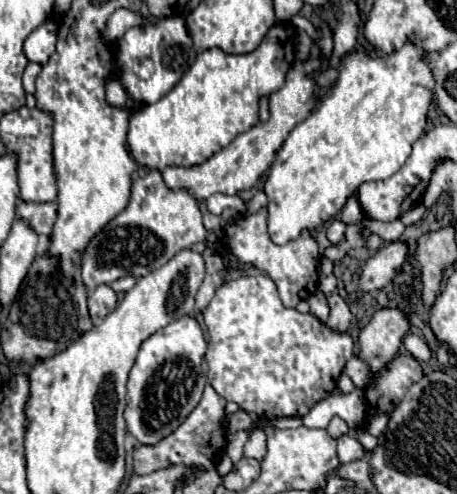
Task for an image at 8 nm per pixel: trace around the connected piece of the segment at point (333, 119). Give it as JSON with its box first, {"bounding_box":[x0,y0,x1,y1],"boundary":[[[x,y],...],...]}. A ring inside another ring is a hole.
{"bounding_box":[265,41,435,245],"boundary":[[[411,41],[399,51],[383,57],[371,57],[365,51],[351,51],[341,57],[335,83],[321,97],[317,109],[289,133],[267,177],[265,193],[269,197],[271,239],[279,245],[297,239],[303,229],[315,229],[337,215],[347,197],[351,197],[361,183],[387,179],[399,171],[411,153],[411,145],[425,131],[427,111],[435,91],[433,85],[435,79],[429,67],[429,53]]]}

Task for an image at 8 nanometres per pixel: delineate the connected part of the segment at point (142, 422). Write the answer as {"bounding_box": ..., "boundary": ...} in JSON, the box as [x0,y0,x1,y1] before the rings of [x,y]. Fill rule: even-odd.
{"bounding_box":[125,315,207,443],"boundary":[[[191,315],[171,321],[141,343],[135,365],[129,371],[125,407],[127,429],[139,443],[157,443],[163,435],[169,435],[179,427],[179,417],[183,423],[183,419],[199,405],[207,383],[203,367],[205,351],[207,341],[203,337],[203,329]]]}

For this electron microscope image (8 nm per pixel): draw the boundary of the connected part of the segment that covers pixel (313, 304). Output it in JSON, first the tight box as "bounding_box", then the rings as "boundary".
{"bounding_box":[309,291,329,321],"boundary":[[[317,291],[315,295],[311,295],[311,299],[309,299],[309,307],[311,307],[311,313],[319,319],[319,321],[327,321],[327,317],[329,317],[329,305],[327,305],[327,297],[321,293],[321,291]]]}

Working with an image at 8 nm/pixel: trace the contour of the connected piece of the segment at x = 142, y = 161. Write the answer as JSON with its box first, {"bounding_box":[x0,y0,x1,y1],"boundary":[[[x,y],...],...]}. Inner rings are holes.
{"bounding_box":[127,23,295,171],"boundary":[[[277,23],[263,37],[261,45],[251,53],[229,55],[219,47],[205,49],[203,53],[199,53],[191,69],[165,97],[161,97],[153,105],[141,105],[135,113],[131,113],[127,143],[133,159],[139,165],[159,169],[159,171],[163,171],[163,167],[167,165],[191,167],[207,161],[213,153],[227,147],[239,133],[249,131],[259,121],[259,99],[269,97],[285,83],[285,75],[291,67],[289,53],[295,59],[293,39],[295,39],[295,27],[291,23]]]}

